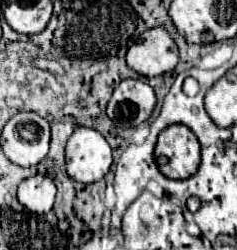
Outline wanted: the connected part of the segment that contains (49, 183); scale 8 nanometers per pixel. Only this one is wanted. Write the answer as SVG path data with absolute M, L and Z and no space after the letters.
M36 173L34 177L28 177L18 187L18 201L34 213L48 213L54 205L56 197L56 185L50 175Z

